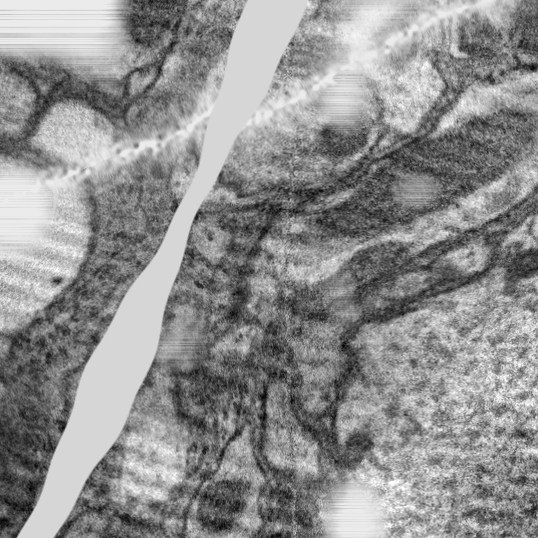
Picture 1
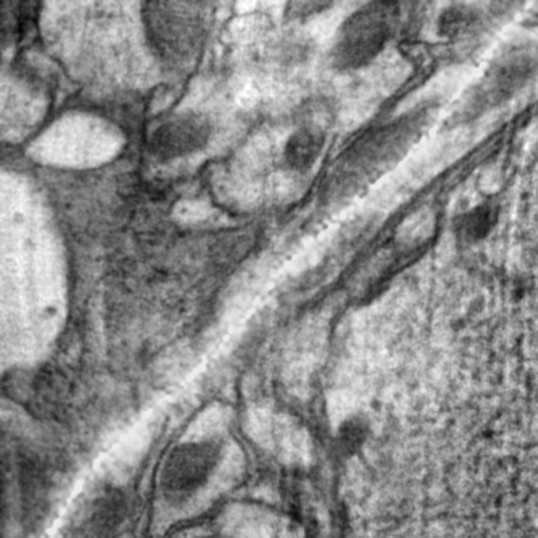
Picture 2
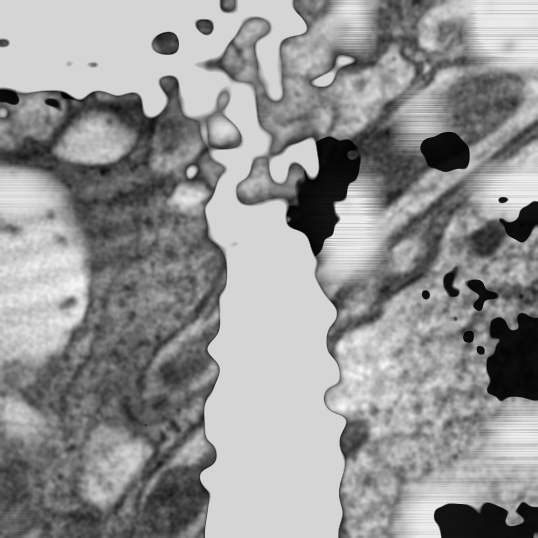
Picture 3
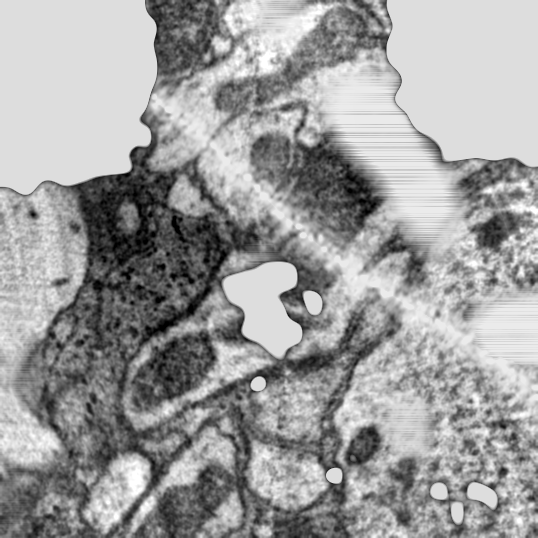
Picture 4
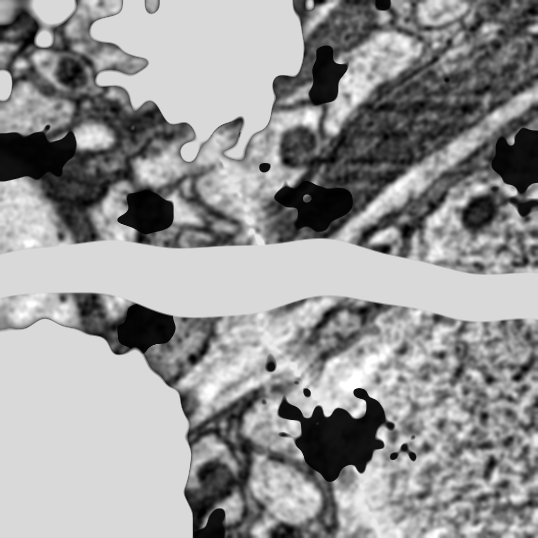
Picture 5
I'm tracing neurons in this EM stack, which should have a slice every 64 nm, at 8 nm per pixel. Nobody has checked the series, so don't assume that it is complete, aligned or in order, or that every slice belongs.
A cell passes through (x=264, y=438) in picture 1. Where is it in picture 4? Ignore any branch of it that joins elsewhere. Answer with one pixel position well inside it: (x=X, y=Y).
(x=294, y=482)

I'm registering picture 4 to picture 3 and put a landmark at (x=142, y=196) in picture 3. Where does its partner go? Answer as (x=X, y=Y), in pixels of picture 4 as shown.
(x=148, y=189)

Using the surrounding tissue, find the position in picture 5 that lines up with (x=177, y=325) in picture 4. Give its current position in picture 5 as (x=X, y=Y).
(x=181, y=378)

